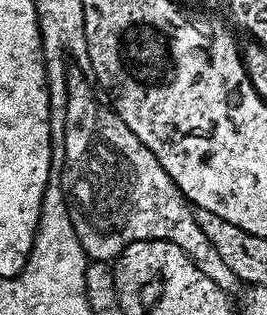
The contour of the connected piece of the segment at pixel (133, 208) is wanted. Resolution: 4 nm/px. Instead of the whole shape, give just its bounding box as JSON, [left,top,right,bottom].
[64,65,238,292]

